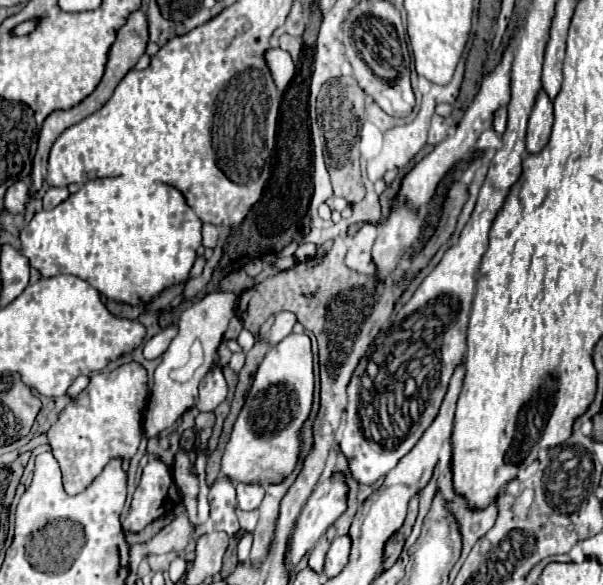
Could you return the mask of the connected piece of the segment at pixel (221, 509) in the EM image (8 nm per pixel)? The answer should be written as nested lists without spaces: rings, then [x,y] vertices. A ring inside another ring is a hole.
[[[219,476],[209,488],[209,506],[211,506],[211,520],[215,530],[223,530],[229,536],[239,534],[239,524],[235,516],[235,484],[227,476]]]

